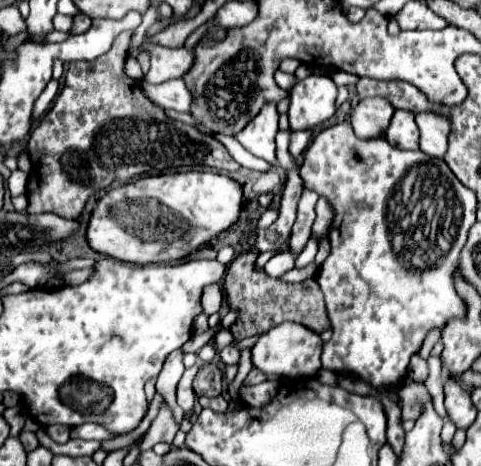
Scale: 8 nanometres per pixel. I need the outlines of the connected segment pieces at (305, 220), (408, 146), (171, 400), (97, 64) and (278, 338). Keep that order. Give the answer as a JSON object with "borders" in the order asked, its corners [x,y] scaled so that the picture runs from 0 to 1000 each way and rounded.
{"borders":[[[[632,408],[628,412],[628,425],[620,433],[620,468],[611,476],[611,489],[607,489],[607,506],[603,506],[603,532],[607,541],[624,545],[644,511],[644,494],[649,494],[649,481],[653,481],[653,442],[661,433],[661,416],[657,412],[644,412],[644,408]]],[[[823,236],[802,279],[802,300],[832,322],[869,322],[869,296],[861,245],[848,236]]],[[[362,751],[349,760],[341,790],[324,815],[324,837],[337,841],[345,850],[345,861],[358,876],[360,895],[366,908],[376,912],[380,901],[383,882],[366,863],[366,824],[374,815],[383,798],[383,781],[378,781],[378,751]]],[[[254,69],[237,86],[233,103],[191,133],[150,133],[137,155],[133,189],[116,206],[108,232],[91,245],[83,266],[62,288],[58,300],[62,348],[67,348],[67,373],[58,395],[62,459],[108,455],[129,468],[158,472],[170,459],[183,425],[212,403],[229,403],[233,391],[266,391],[279,378],[299,378],[299,373],[324,378],[337,373],[341,365],[345,373],[395,369],[416,356],[470,365],[470,369],[486,369],[499,361],[499,352],[474,330],[466,309],[457,309],[441,292],[412,283],[403,270],[349,253],[337,232],[316,223],[295,202],[291,180],[258,159],[254,142],[262,129],[262,103],[270,94],[270,77],[274,69]]],[[[590,691],[541,721],[532,742],[524,747],[524,781],[553,807],[599,807],[599,811],[653,807],[665,794],[669,738],[674,734],[665,717],[653,717],[649,708],[615,691]]]]}

